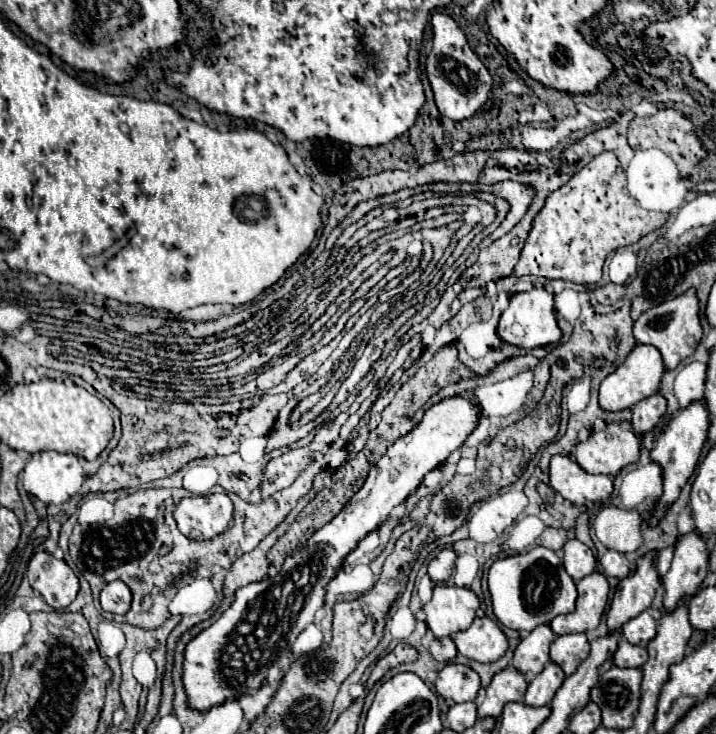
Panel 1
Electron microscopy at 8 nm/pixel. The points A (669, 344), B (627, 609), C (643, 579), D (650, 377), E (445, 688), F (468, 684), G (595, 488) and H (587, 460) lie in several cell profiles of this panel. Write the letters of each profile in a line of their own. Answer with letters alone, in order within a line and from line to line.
A
B C
D
E F
G
H

